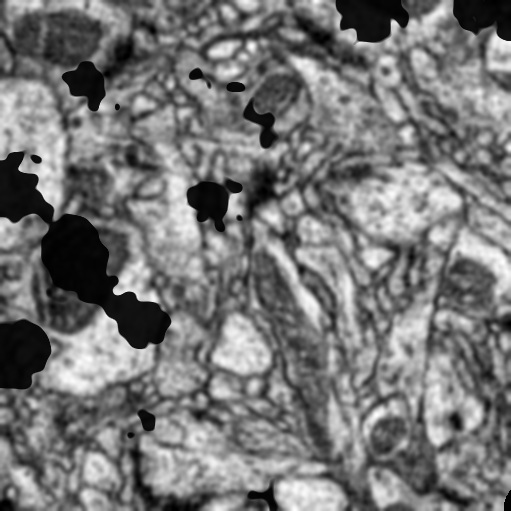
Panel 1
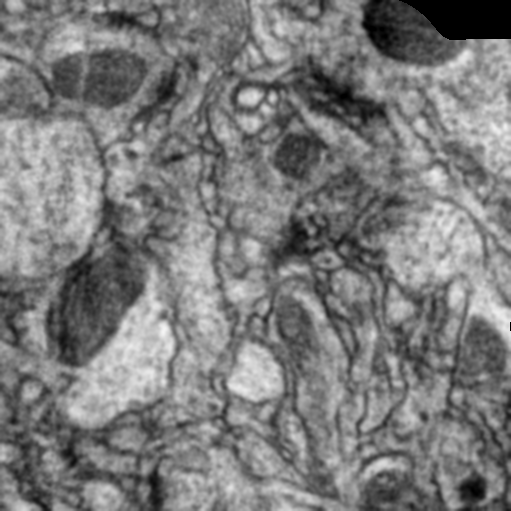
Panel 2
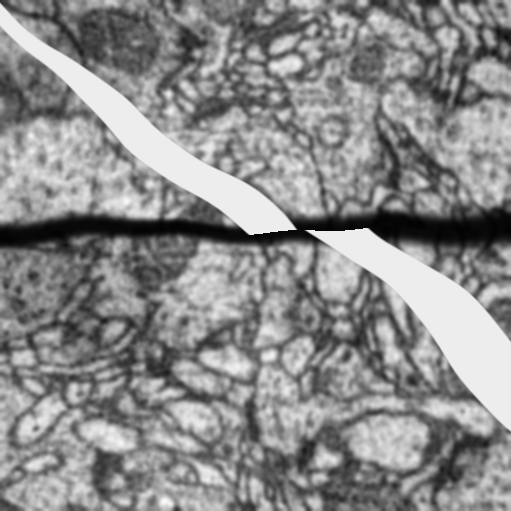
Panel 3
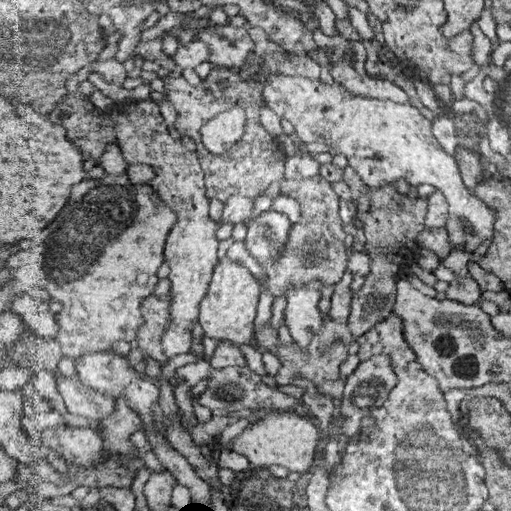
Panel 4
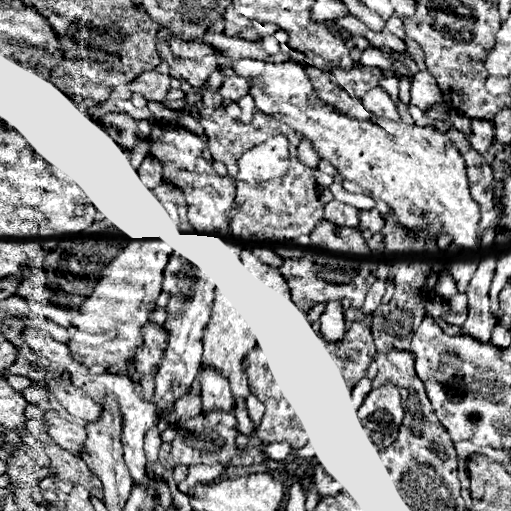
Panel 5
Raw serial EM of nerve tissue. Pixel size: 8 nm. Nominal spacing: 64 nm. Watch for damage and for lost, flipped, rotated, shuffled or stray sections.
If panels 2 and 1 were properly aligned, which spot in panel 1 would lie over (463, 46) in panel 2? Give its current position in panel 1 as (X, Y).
(435, 2)

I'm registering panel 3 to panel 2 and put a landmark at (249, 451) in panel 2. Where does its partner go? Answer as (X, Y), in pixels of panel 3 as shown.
(340, 370)

